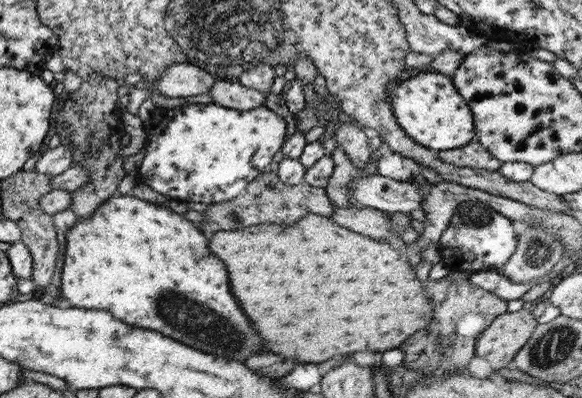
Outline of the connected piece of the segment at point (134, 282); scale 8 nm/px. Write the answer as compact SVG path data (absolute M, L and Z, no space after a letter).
M111 194L86 218L77 218L65 232L60 291L64 305L101 310L129 326L159 332L183 345L245 361L253 353L265 353L259 337L247 325L227 287L223 263L207 251L207 238L196 226L170 208L130 194Z

